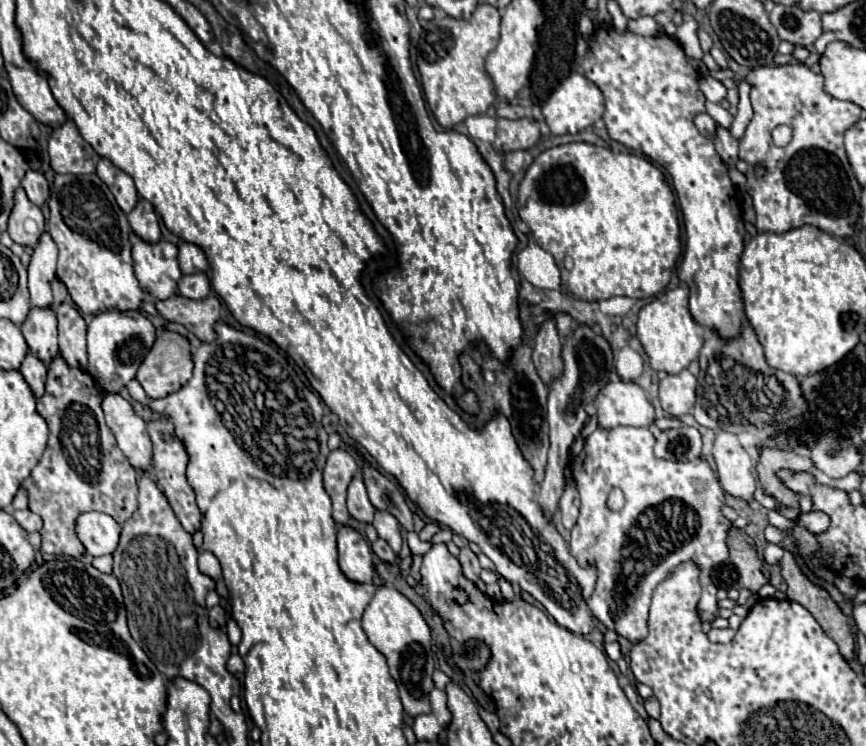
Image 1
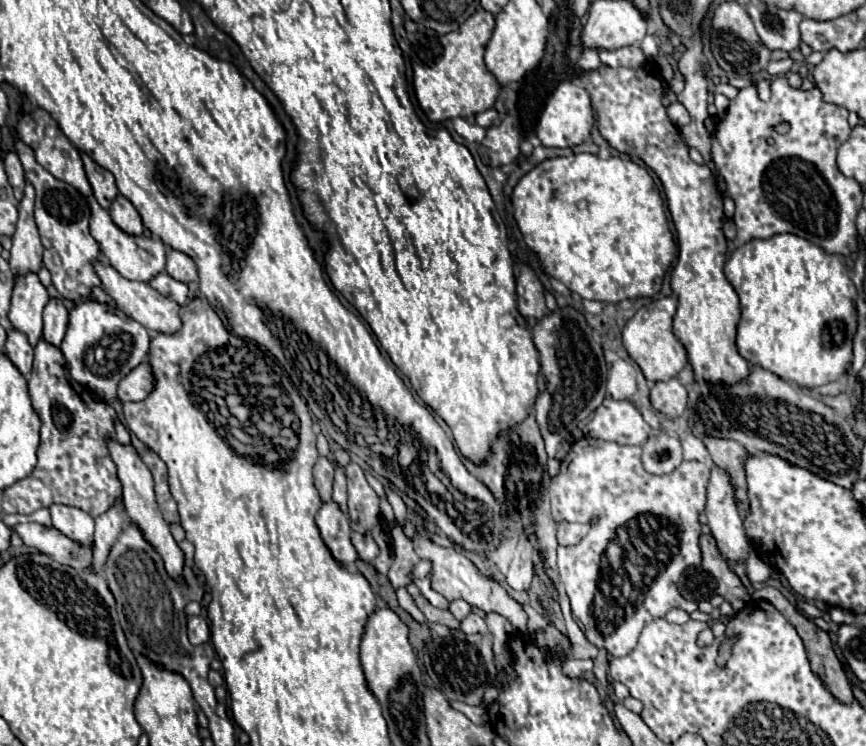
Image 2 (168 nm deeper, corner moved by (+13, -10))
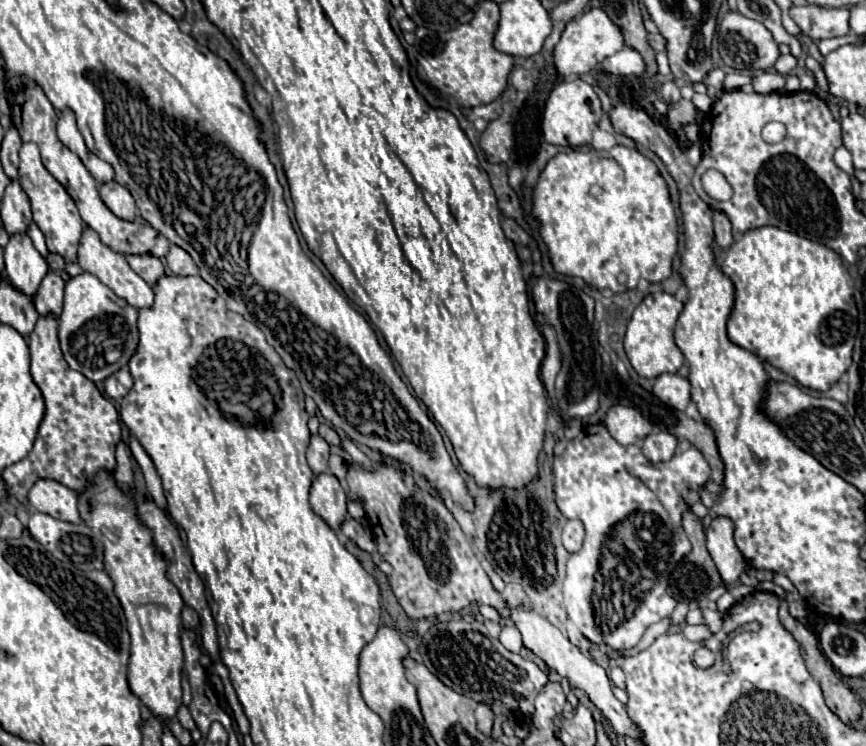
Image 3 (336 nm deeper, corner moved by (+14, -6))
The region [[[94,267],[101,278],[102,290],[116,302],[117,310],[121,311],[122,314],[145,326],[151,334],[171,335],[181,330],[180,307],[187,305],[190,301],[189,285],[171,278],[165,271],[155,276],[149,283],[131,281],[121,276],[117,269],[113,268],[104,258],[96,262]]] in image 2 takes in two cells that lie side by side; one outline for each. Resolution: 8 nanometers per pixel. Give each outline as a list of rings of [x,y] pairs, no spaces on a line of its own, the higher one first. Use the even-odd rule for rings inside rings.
[[[102,258],[101,261],[94,264],[95,270],[99,278],[101,278],[102,290],[104,290],[109,296],[116,302],[117,310],[122,314],[133,318],[136,322],[139,322],[142,326],[145,326],[146,330],[151,334],[174,334],[179,332],[182,328],[182,320],[180,314],[180,304],[170,300],[167,296],[159,294],[157,290],[154,290],[146,282],[136,282],[128,280],[121,276],[117,269],[113,268],[111,264]]]
[[[165,271],[151,279],[149,286],[157,290],[159,294],[167,296],[170,300],[180,304],[180,307],[187,305],[190,301],[189,285],[171,278]]]

